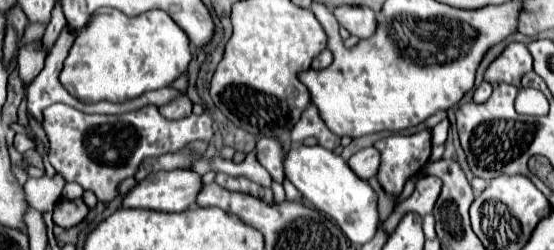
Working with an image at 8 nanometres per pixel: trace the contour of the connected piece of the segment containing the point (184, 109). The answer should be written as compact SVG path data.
M182 95L182 97L178 97L178 99L174 99L174 101L166 103L166 105L162 105L160 113L168 121L184 119L184 117L188 117L192 113L192 101L186 95Z

